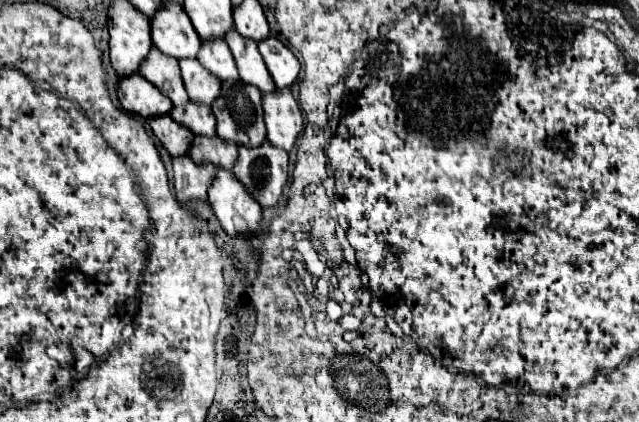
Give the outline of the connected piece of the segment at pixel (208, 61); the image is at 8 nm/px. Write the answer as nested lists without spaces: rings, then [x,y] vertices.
[[[214,38],[214,40],[202,40],[200,52],[198,52],[198,62],[216,74],[220,80],[238,80],[238,70],[232,58],[232,52],[228,50],[228,44],[224,38]]]

